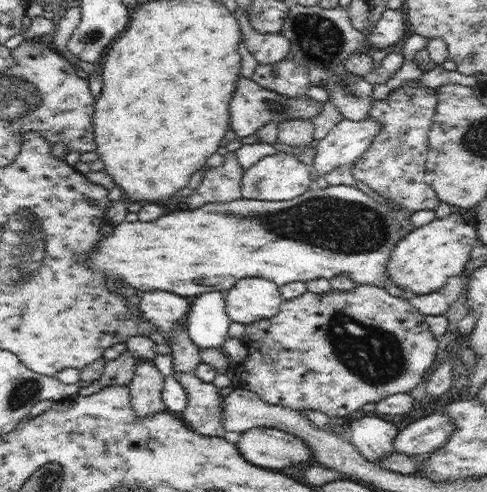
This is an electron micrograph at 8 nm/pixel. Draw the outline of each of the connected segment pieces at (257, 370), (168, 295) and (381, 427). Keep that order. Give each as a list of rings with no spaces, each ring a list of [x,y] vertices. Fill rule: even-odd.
[[[358,285],[352,291],[338,291],[331,289],[324,294],[316,294],[312,291],[306,291],[304,294],[285,300],[280,310],[269,319],[262,319],[245,325],[245,334],[242,338],[247,346],[247,357],[234,371],[238,373],[239,382],[237,386],[242,386],[246,390],[255,392],[260,398],[270,404],[281,404],[292,410],[306,411],[320,410],[328,417],[344,417],[350,412],[356,412],[364,404],[369,402],[378,402],[387,396],[396,393],[410,393],[418,383],[421,382],[426,370],[434,364],[436,352],[438,352],[439,338],[435,337],[425,321],[423,315],[412,303],[403,297],[393,296],[387,290],[372,285]]]
[[[166,290],[145,292],[141,298],[139,307],[144,318],[155,324],[167,339],[176,322],[186,318],[191,305],[190,298]]]
[[[374,413],[352,422],[346,437],[364,458],[379,464],[383,456],[395,451],[393,440],[398,433],[392,422],[378,418]]]

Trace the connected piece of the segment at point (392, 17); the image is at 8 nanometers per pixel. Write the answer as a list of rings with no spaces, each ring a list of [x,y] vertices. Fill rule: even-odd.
[[[400,8],[386,9],[375,24],[372,33],[369,34],[369,46],[383,49],[397,45],[400,39],[405,39],[404,21],[406,21],[406,14]]]

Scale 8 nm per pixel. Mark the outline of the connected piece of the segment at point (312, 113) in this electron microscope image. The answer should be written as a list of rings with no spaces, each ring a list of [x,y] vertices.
[[[239,74],[236,90],[229,104],[230,134],[239,139],[256,134],[262,126],[269,122],[284,122],[285,120],[306,120],[316,118],[323,107],[323,102],[308,97],[290,98],[277,92],[262,88],[257,82]]]

